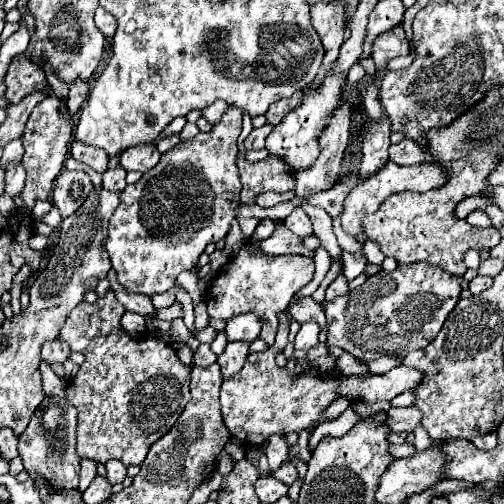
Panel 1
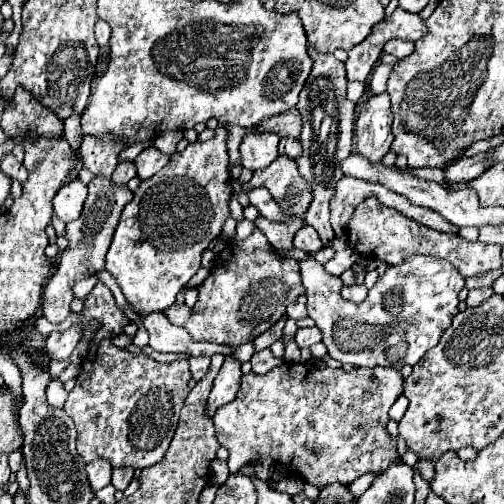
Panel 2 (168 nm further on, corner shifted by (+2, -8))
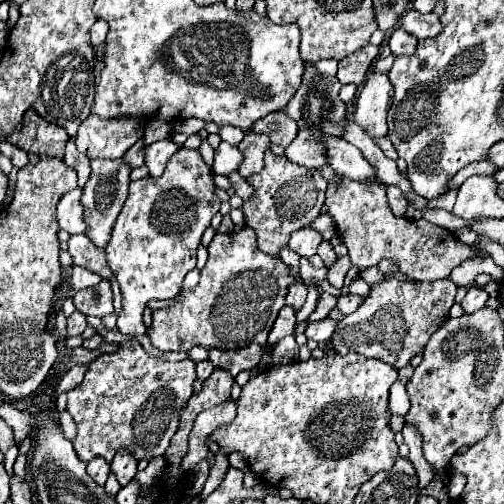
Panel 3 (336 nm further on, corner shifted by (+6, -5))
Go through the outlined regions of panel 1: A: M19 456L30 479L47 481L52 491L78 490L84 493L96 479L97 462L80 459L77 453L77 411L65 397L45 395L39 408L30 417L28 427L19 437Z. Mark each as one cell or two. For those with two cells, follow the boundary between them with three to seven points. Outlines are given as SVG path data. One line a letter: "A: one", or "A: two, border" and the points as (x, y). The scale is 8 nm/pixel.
A: two, border (81, 459), (79, 474), (77, 489)

